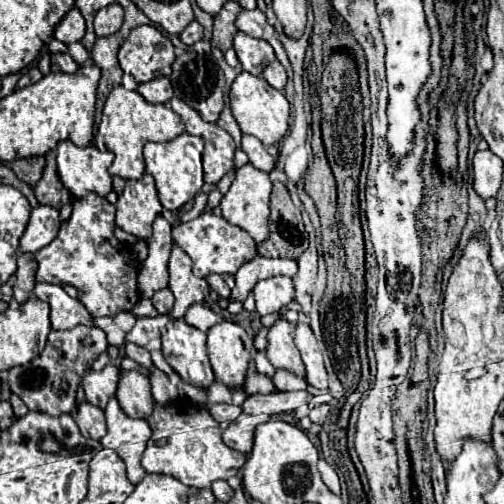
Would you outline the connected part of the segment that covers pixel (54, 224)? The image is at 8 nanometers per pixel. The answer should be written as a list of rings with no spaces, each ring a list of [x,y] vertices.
[[[38,206],[30,214],[30,222],[26,226],[24,236],[20,238],[20,252],[38,252],[46,244],[50,244],[60,230],[60,212],[54,206]]]

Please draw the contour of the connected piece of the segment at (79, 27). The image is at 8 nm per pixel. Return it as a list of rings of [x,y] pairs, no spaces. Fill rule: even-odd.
[[[74,6],[74,8],[62,18],[62,22],[58,24],[54,36],[56,36],[60,42],[64,42],[64,44],[72,44],[72,42],[82,40],[84,32],[86,32],[84,16],[82,16],[80,10]]]

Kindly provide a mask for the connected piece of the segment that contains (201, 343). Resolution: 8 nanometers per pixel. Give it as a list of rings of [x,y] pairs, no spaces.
[[[174,320],[162,332],[162,354],[182,380],[208,388],[214,374],[206,354],[206,334],[184,320]]]

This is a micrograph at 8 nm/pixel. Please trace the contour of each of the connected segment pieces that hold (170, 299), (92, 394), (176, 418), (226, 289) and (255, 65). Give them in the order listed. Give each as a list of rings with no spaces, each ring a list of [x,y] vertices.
[[[168,288],[158,290],[158,292],[152,296],[152,304],[154,304],[154,308],[156,308],[160,314],[168,314],[168,312],[172,310],[172,306],[174,306],[174,294],[172,294]]]
[[[106,364],[102,370],[88,370],[82,378],[86,400],[94,406],[104,408],[108,398],[116,394],[116,386],[120,380],[120,368],[114,364]]]
[[[158,406],[148,418],[152,438],[148,440],[142,466],[148,474],[166,474],[186,486],[210,488],[214,480],[228,480],[244,466],[246,456],[222,442],[222,428],[204,406]]]
[[[210,274],[206,278],[206,282],[222,298],[228,298],[230,292],[232,292],[232,288],[234,288],[234,276],[228,276],[228,274]]]
[[[238,32],[234,36],[234,50],[238,54],[238,60],[242,68],[254,76],[260,76],[262,70],[276,60],[276,54],[272,46],[266,40],[252,38],[244,32]]]

